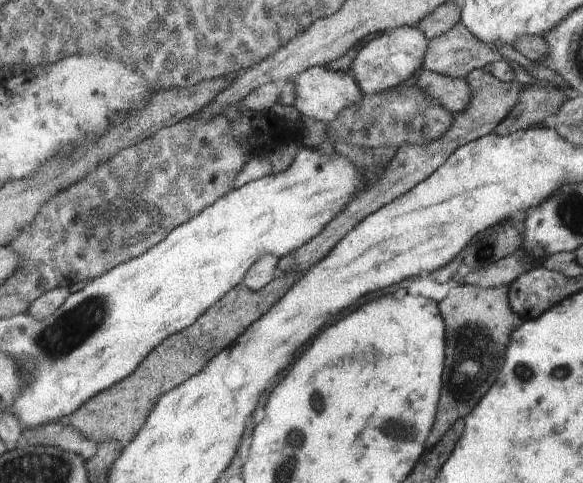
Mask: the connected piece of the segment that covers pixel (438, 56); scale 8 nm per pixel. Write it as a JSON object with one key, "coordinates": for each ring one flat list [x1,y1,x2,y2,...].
{"coordinates":[[461,22,455,23,447,33,443,33,435,39,428,39,428,41,422,67,425,70,433,71,433,73,451,77,451,79,465,79,473,69,483,69,487,63,492,64,501,57,509,57,512,46,499,43,499,45,491,47,491,45,479,41]]}

